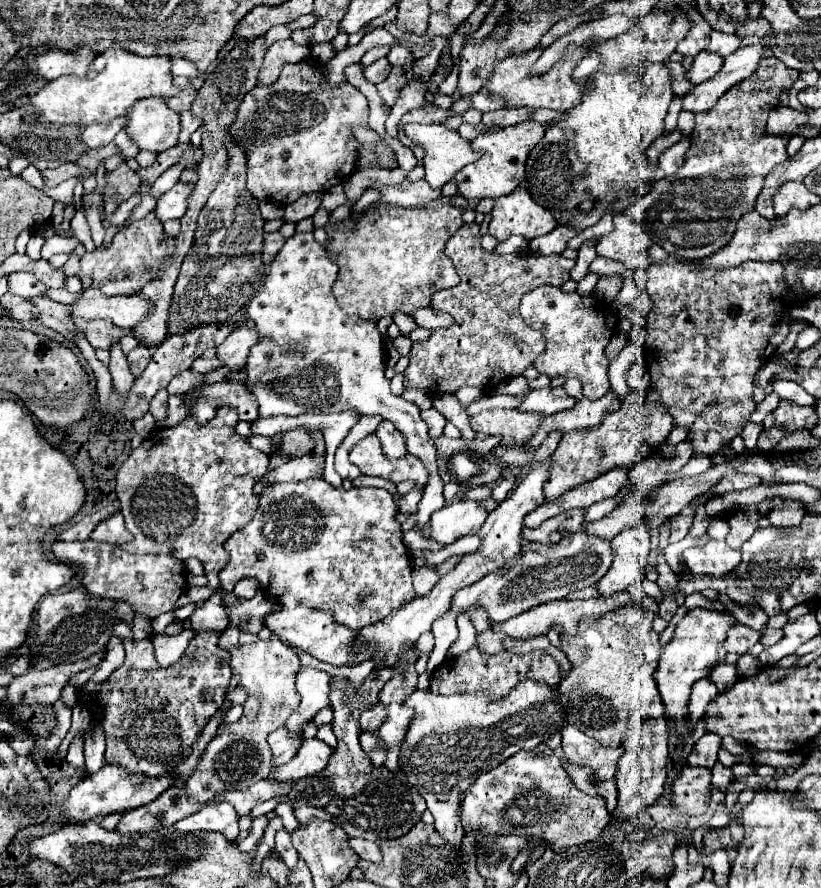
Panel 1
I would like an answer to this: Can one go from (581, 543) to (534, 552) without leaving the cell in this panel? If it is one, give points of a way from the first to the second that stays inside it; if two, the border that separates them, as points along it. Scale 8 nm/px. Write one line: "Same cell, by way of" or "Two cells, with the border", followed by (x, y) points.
Same cell, by way of (539, 559)

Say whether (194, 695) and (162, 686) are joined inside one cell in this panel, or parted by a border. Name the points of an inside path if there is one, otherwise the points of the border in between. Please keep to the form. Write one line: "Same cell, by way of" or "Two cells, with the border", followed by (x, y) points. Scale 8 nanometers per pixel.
Same cell, by way of (179, 694)

